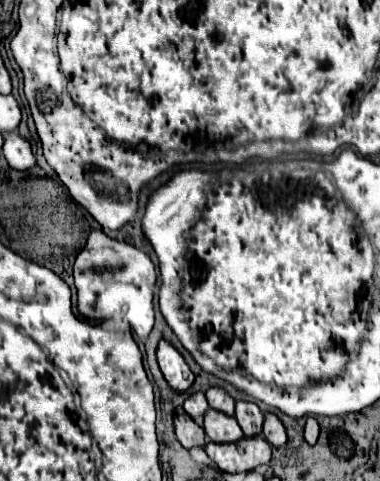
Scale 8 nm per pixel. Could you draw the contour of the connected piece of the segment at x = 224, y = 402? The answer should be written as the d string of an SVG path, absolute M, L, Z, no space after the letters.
M212 386L206 390L206 400L210 404L210 408L214 410L220 410L224 414L234 414L234 398L224 390L224 388L218 388L218 386Z

